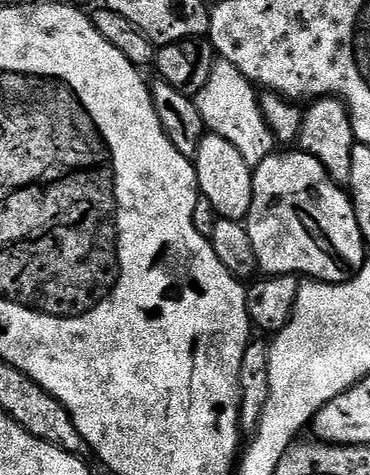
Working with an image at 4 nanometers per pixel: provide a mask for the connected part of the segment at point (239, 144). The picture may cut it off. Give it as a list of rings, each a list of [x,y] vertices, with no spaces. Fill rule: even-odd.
[[[217,59],[210,70],[210,78],[206,78],[206,86],[202,86],[194,99],[198,114],[202,114],[204,119],[205,129],[211,135],[226,138],[226,142],[230,142],[230,146],[234,146],[238,154],[246,158],[249,166],[261,164],[265,158],[277,151],[278,141],[262,114],[257,89],[242,74],[242,70],[238,70],[238,66]]]

